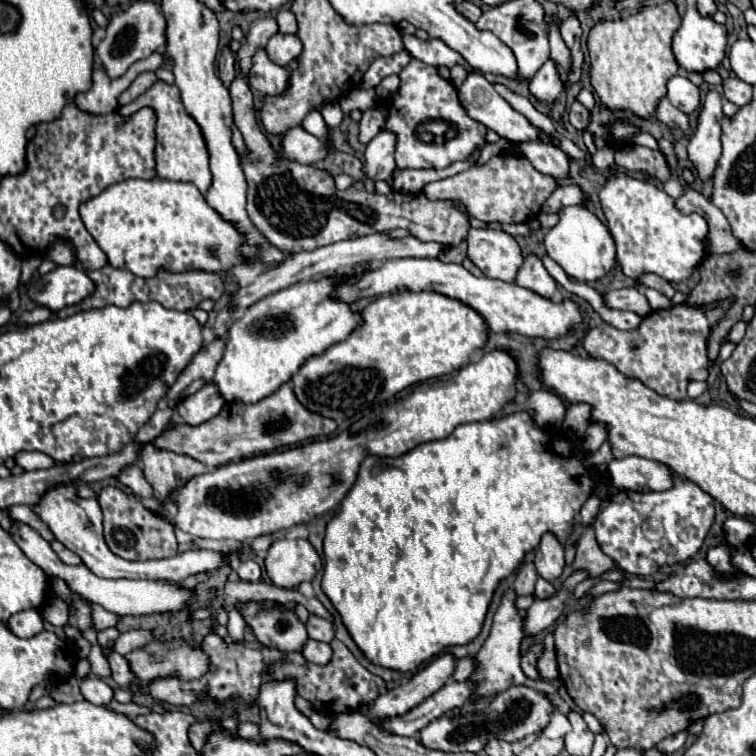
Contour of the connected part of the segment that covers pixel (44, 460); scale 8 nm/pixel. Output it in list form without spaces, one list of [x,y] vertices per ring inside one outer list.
[[[18,452],[14,456],[16,464],[22,466],[24,470],[38,470],[38,468],[50,468],[54,460],[42,452]]]

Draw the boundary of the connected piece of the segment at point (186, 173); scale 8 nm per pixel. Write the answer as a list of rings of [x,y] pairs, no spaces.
[[[158,80],[150,90],[146,90],[142,96],[138,96],[134,102],[120,106],[118,114],[124,118],[130,118],[134,112],[140,108],[152,108],[156,116],[156,148],[154,148],[154,158],[156,158],[156,174],[158,178],[164,180],[180,180],[180,182],[192,182],[202,194],[210,186],[210,168],[208,168],[208,152],[206,144],[202,138],[202,132],[198,124],[186,114],[180,92],[176,86],[170,86],[162,80]]]

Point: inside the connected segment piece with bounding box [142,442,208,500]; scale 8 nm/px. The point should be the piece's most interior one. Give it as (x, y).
(164, 469)

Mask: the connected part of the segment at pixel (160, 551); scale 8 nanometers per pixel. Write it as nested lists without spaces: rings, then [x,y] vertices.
[[[108,486],[98,494],[100,508],[104,512],[104,538],[108,548],[124,560],[150,560],[150,558],[170,558],[176,554],[176,536],[172,524],[160,516],[152,516],[148,508],[140,502],[130,500],[122,490]]]

